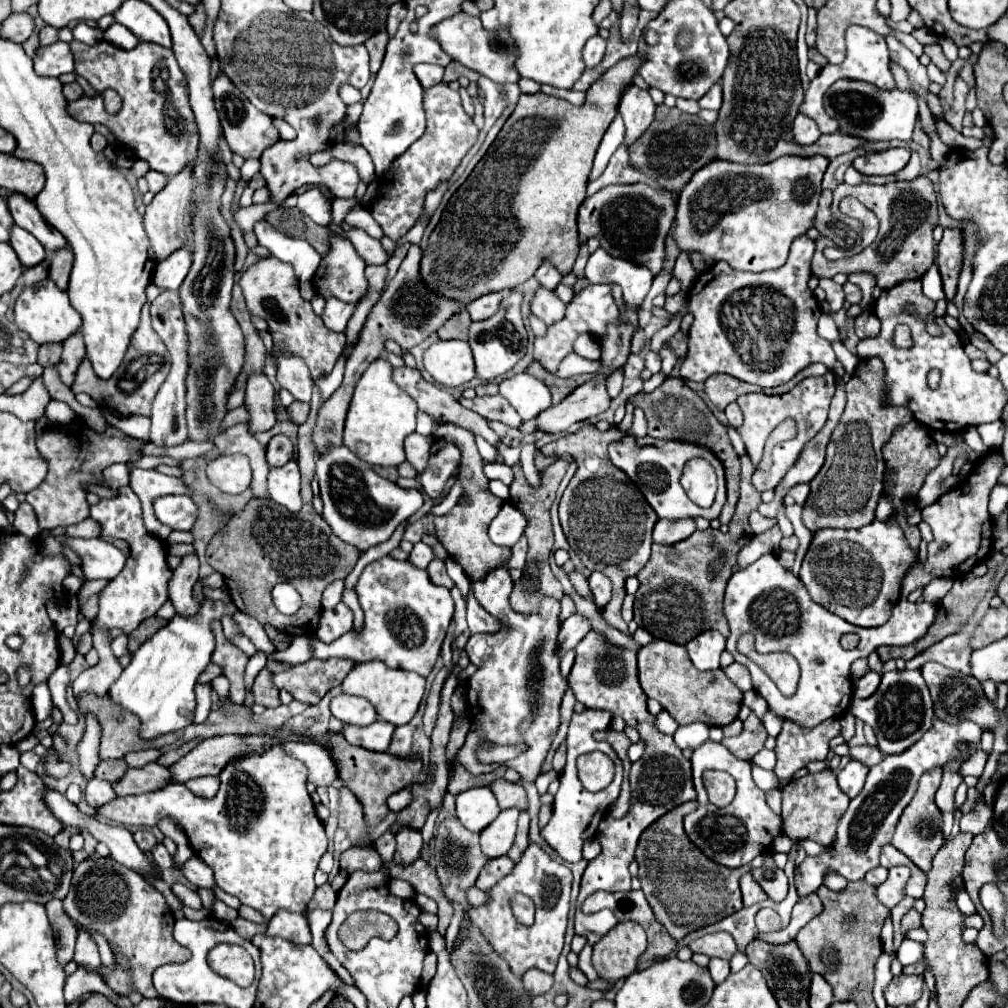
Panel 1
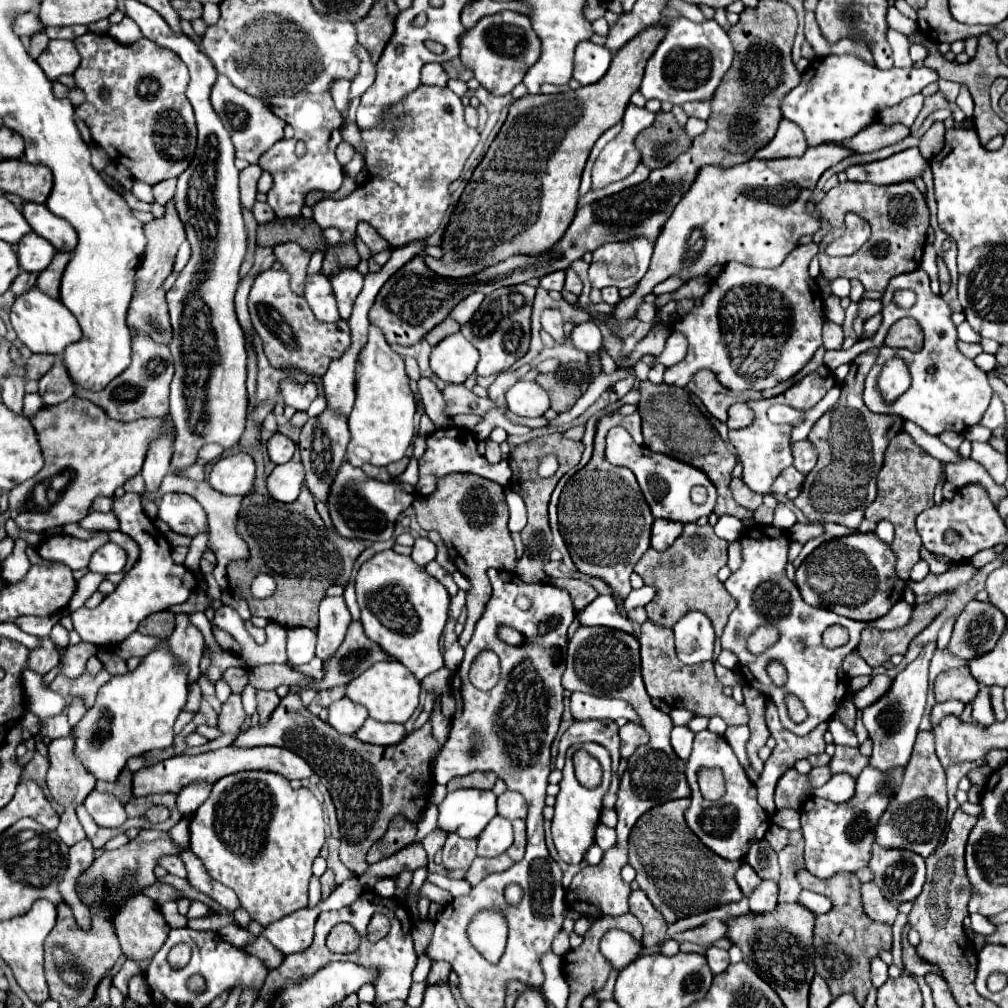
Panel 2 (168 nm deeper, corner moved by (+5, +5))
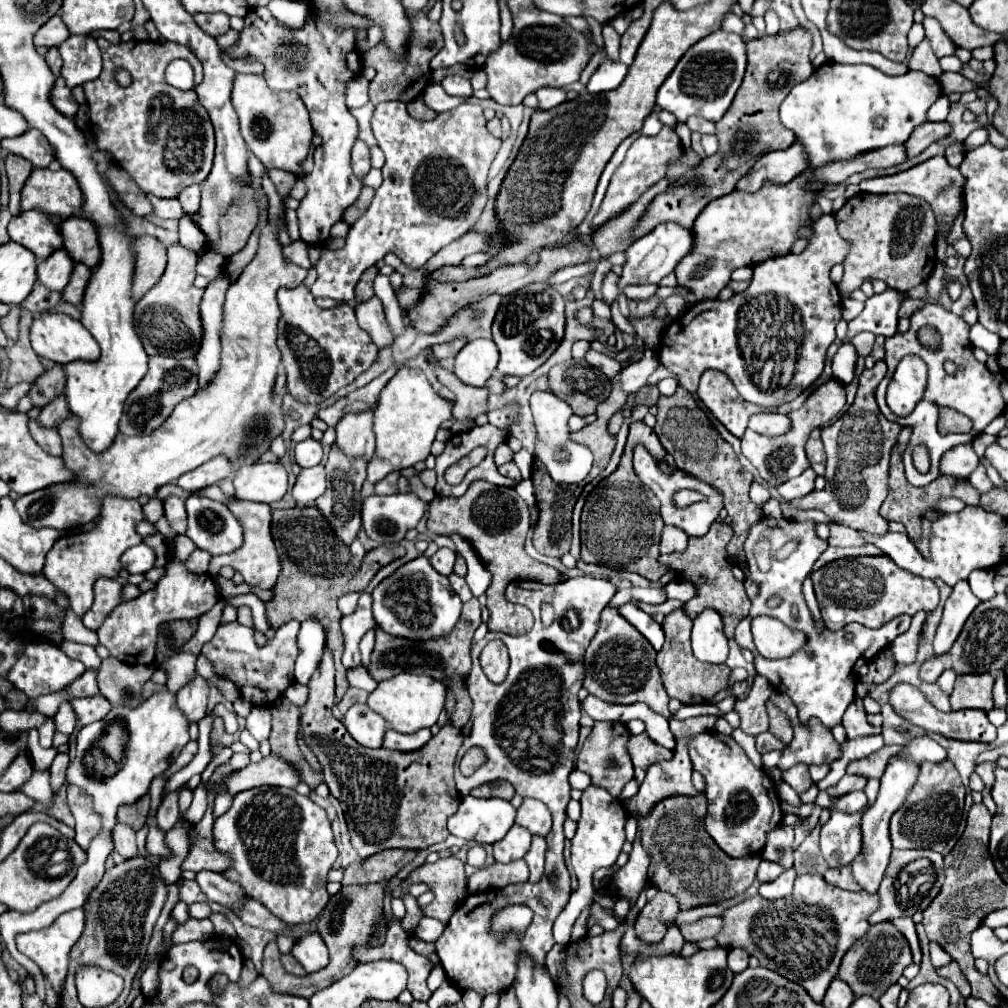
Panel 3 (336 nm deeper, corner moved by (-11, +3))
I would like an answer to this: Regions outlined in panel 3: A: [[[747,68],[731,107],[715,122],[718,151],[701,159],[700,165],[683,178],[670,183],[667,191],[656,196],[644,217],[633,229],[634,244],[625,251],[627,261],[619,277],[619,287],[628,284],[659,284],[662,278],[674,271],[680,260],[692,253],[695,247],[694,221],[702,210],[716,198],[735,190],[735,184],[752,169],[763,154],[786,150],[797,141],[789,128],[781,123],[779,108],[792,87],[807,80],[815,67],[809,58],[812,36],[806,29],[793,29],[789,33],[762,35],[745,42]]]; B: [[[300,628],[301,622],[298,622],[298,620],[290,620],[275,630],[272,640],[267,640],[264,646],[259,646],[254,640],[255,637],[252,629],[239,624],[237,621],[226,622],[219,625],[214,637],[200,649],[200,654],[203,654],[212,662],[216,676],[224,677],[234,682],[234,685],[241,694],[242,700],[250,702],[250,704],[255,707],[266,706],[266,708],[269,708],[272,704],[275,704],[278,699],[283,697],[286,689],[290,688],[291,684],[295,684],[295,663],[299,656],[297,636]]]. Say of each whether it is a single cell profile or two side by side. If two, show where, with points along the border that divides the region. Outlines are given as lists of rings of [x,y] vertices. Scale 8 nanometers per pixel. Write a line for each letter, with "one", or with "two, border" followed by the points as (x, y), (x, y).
A: two, border (692, 227), (686, 227), (674, 221), (664, 221), (658, 223), (647, 233), (634, 239)
B: one

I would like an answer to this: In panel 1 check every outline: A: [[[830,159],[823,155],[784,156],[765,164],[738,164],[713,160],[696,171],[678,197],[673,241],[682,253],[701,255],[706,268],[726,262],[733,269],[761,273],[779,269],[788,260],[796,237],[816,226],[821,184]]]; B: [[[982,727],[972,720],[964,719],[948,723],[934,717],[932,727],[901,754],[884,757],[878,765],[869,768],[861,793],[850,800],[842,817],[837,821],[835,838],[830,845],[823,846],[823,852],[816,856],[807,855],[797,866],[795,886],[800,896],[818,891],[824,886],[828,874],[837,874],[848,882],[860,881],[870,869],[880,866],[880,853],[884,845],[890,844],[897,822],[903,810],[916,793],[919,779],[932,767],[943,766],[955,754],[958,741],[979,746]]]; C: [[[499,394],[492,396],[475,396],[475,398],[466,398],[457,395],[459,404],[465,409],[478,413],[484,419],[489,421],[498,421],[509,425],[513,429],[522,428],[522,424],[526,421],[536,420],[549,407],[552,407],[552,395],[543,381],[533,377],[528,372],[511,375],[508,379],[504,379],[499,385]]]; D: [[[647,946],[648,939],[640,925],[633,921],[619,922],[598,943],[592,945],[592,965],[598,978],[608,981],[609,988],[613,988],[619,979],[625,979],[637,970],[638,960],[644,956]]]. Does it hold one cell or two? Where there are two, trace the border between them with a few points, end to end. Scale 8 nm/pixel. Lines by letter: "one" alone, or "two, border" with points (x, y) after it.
A: one
B: one
C: two, border (499, 394), (512, 407), (524, 421)
D: one

